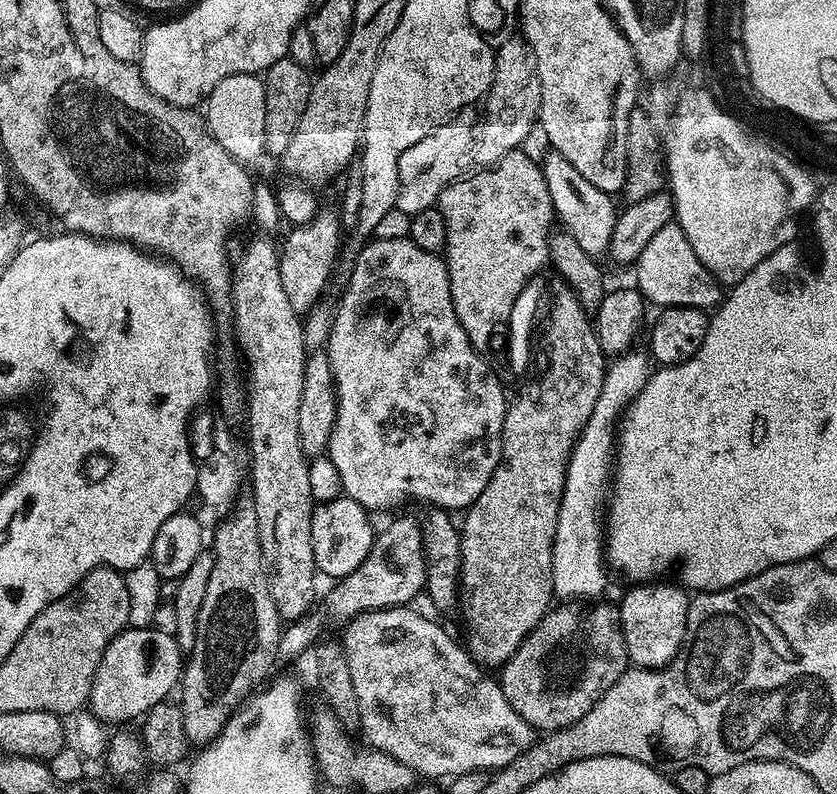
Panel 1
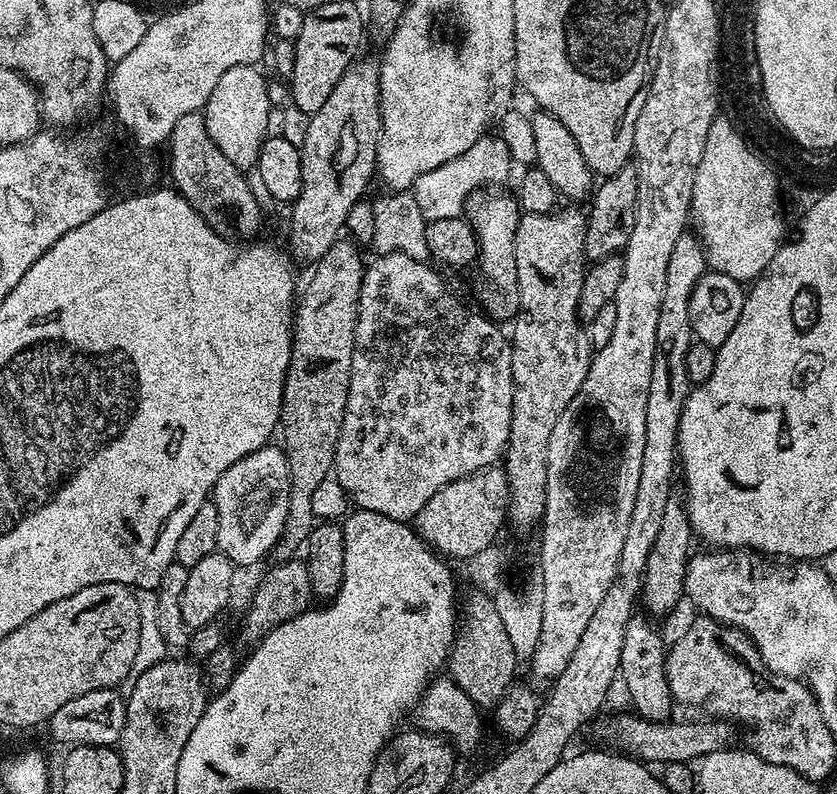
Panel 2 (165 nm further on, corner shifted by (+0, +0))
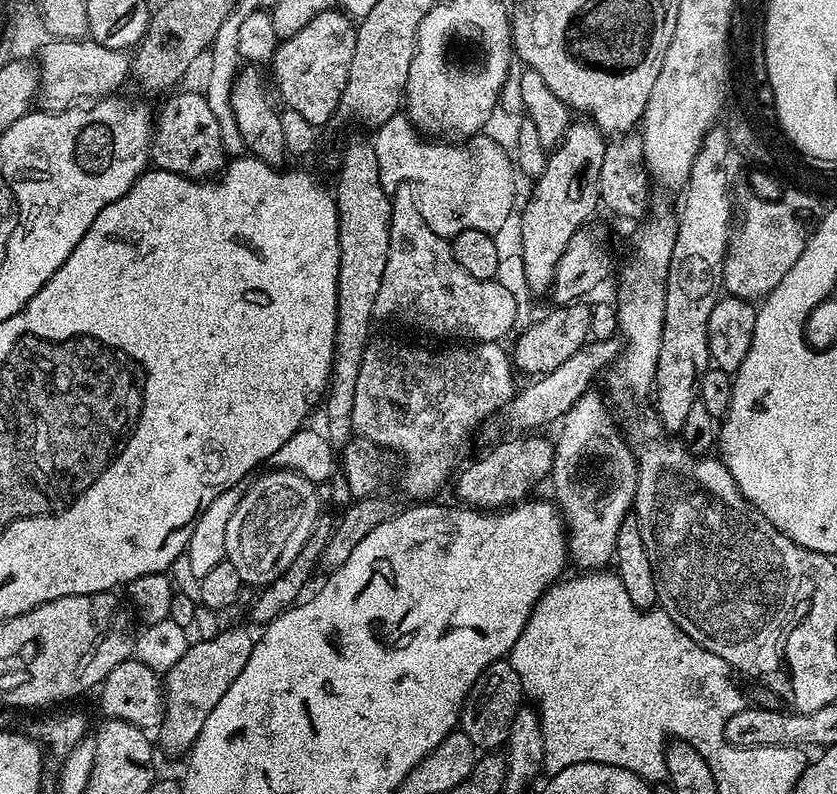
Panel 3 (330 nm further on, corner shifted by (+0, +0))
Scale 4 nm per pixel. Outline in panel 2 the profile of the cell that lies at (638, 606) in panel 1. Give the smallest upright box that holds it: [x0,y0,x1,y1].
[639,490,694,617]

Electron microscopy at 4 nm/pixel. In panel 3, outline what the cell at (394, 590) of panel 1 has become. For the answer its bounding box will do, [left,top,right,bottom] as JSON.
[456,434,555,510]

